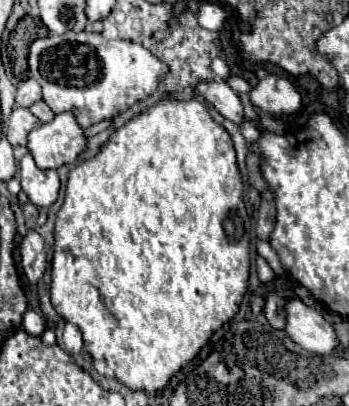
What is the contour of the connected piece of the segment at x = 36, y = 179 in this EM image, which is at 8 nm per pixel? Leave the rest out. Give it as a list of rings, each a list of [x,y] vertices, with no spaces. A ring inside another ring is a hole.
[[[26,154],[20,162],[20,182],[22,192],[30,198],[34,206],[50,206],[58,198],[60,190],[58,172],[36,168],[30,154]]]

